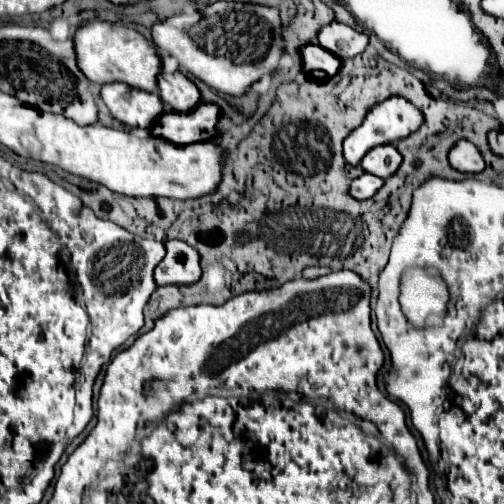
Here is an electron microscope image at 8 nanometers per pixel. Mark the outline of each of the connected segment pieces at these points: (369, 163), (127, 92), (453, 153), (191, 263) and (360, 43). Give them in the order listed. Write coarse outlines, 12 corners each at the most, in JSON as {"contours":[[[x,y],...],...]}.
{"contours":[[[394,144],[372,148],[360,164],[368,174],[388,178],[400,168]],[[104,84],[100,98],[126,126],[150,128],[158,94]],[[458,140],[448,162],[454,170],[476,174],[484,158],[470,140]],[[182,240],[164,242],[156,286],[194,284],[200,256]],[[332,22],[320,28],[318,46],[340,60],[364,52],[366,34]]]}

